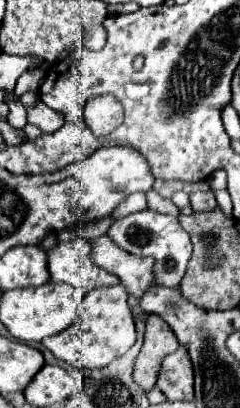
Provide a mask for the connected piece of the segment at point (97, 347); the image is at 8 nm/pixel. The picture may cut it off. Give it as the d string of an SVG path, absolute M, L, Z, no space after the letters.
M121 284L111 288L95 288L89 292L73 288L73 300L82 301L77 320L63 332L43 340L43 346L49 348L55 358L71 364L73 368L103 368L135 344L135 322L127 306L127 290Z

